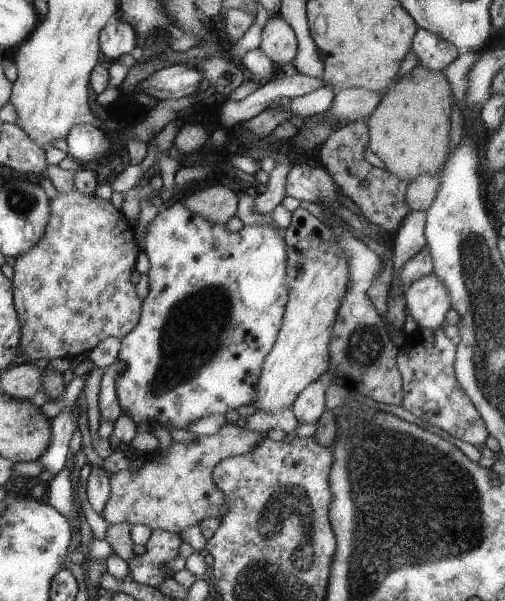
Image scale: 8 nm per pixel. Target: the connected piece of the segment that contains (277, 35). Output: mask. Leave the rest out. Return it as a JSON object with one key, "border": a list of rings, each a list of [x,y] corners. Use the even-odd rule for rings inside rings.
{"border":[[[285,17],[268,19],[262,27],[258,49],[279,67],[289,62],[292,63],[297,51],[297,42],[292,29],[285,21]]]}

